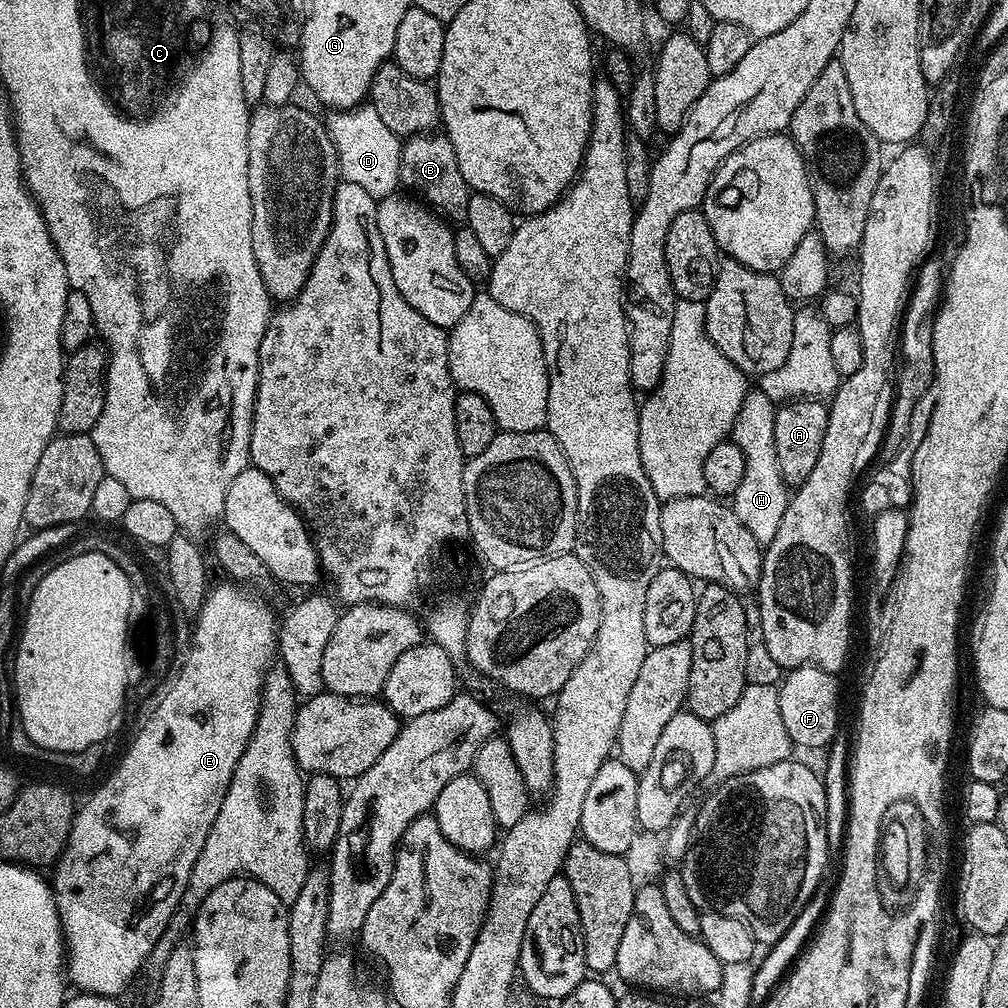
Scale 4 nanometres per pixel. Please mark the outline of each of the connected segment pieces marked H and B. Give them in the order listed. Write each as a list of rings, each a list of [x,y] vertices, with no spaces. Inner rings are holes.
[[[759,390],[749,391],[748,397],[742,402],[742,410],[738,410],[738,418],[732,427],[730,437],[732,443],[742,450],[746,458],[746,474],[742,474],[742,486],[730,498],[730,506],[734,514],[738,514],[738,522],[750,530],[761,546],[767,546],[774,542],[774,534],[778,534],[778,525],[782,522],[782,514],[786,514],[786,506],[790,499],[789,485],[784,483],[782,474],[778,470],[778,458],[774,454],[774,418],[776,417],[777,405],[766,394]]]
[[[421,134],[407,137],[400,149],[398,174],[400,188],[407,190],[413,197],[419,198],[441,217],[449,221],[466,221],[466,206],[470,189],[466,178],[462,178],[462,170],[458,170],[458,158],[454,158],[454,146],[448,141],[447,136]]]

